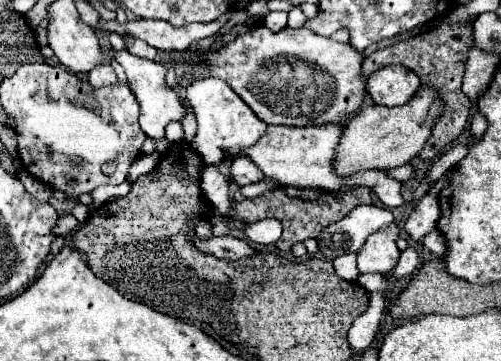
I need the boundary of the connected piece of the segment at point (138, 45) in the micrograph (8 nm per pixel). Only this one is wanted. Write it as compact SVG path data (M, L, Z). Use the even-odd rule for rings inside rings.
M135 39L131 45L127 45L127 49L129 49L129 53L133 53L133 55L137 55L137 57L157 59L157 49L155 49L155 47L151 47L151 45L147 45L145 41Z

